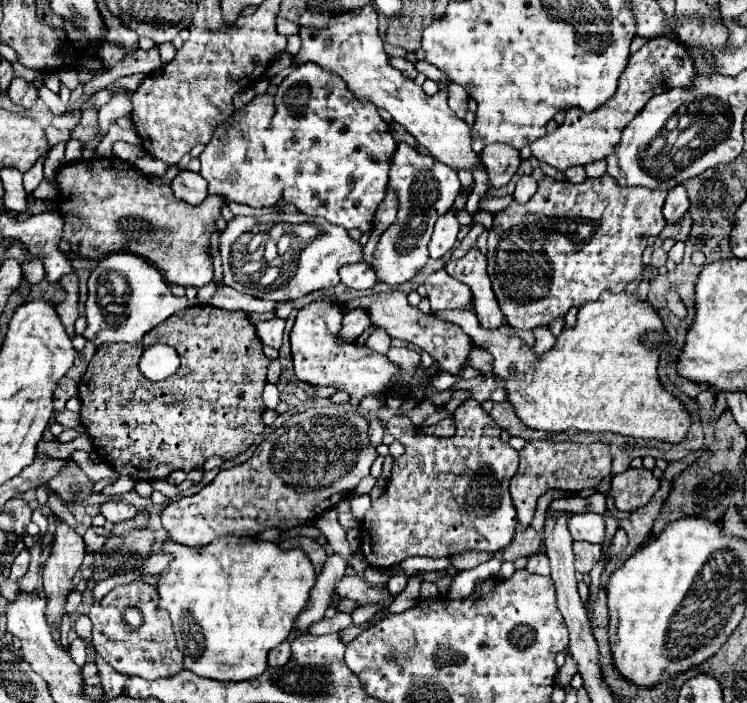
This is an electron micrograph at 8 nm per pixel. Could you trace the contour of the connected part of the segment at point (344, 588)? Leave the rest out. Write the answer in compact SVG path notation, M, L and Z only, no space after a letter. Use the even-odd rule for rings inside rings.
M345 575L345 579L337 581L337 587L335 587L337 595L341 597L347 597L347 599L353 599L361 605L371 605L371 603L377 603L381 605L385 599L387 599L387 589L381 587L381 589L373 589L365 579L361 579L359 575Z

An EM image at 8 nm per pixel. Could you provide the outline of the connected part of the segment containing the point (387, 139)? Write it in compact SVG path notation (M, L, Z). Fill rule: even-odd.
M303 63L295 67L277 87L275 115L262 136L265 171L271 171L277 179L281 179L281 199L285 203L295 205L305 215L323 217L325 221L345 229L361 229L361 233L371 231L377 205L387 193L389 159L395 151L389 125L379 117L373 103L361 105L361 101L347 91L341 77L315 63Z

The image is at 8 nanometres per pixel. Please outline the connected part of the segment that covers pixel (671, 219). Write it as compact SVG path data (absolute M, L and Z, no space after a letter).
M677 185L669 191L667 199L665 199L665 207L663 207L663 217L667 223L679 223L683 219L683 215L689 209L689 199L687 199L687 191L683 185Z

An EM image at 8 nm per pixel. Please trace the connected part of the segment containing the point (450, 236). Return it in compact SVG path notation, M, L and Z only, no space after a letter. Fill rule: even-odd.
M451 207L445 215L441 215L435 223L433 239L429 243L429 253L431 259L441 259L445 253L449 253L455 247L457 233L459 233L459 221L457 221L457 209Z

